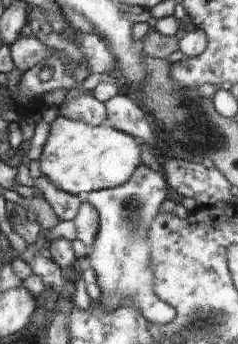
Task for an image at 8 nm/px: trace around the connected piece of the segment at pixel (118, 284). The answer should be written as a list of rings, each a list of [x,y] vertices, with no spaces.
[[[141,164],[124,185],[83,195],[99,213],[98,231],[86,255],[100,288],[99,305],[112,311],[120,306],[135,306],[154,325],[167,324],[175,316],[175,309],[156,295],[151,270],[150,225],[168,195],[166,182],[158,171]]]

